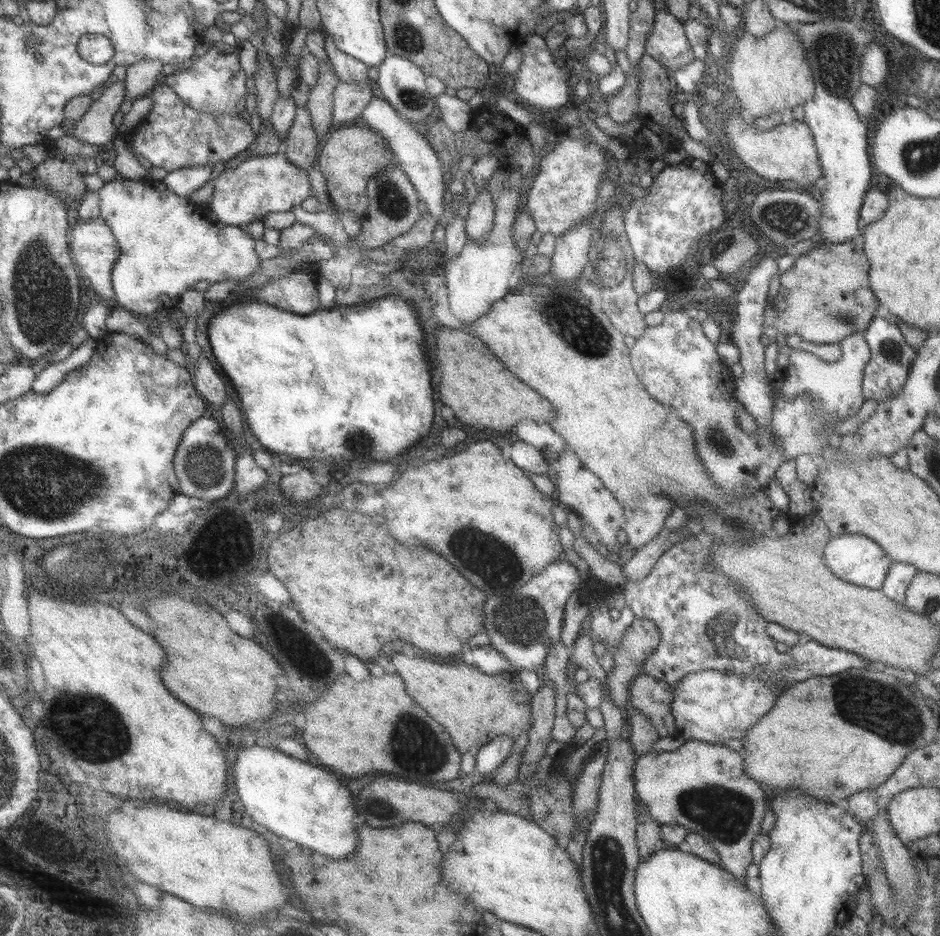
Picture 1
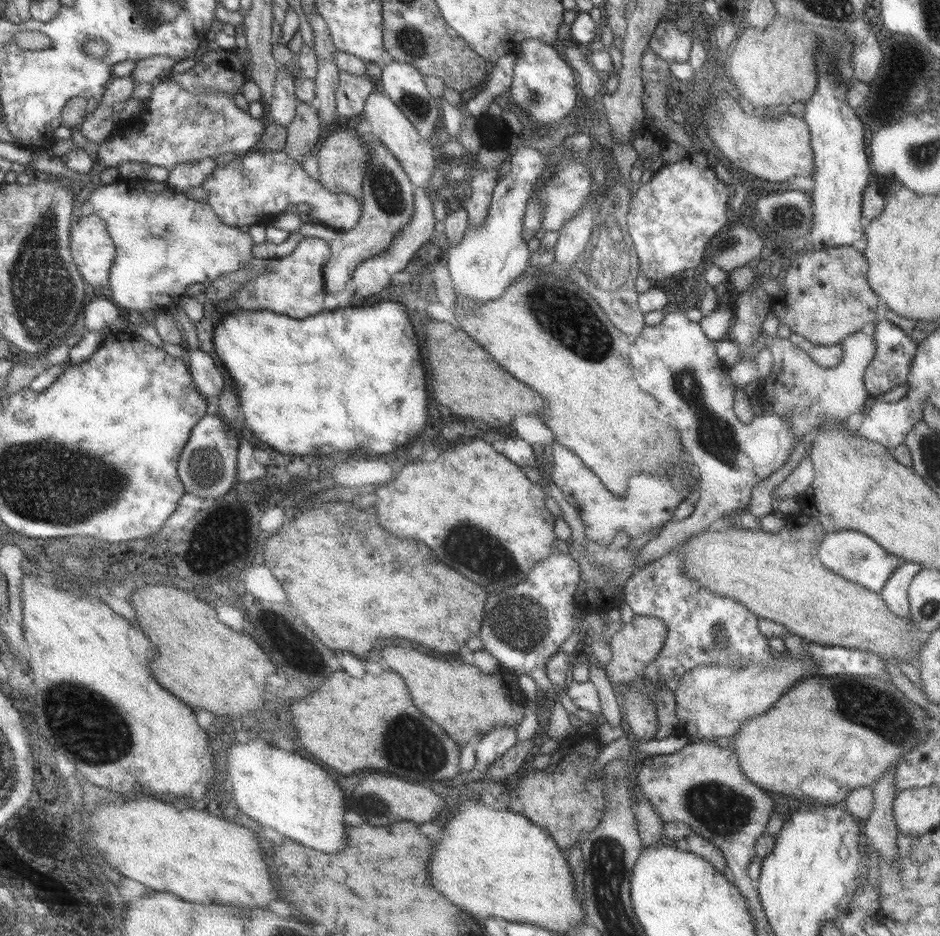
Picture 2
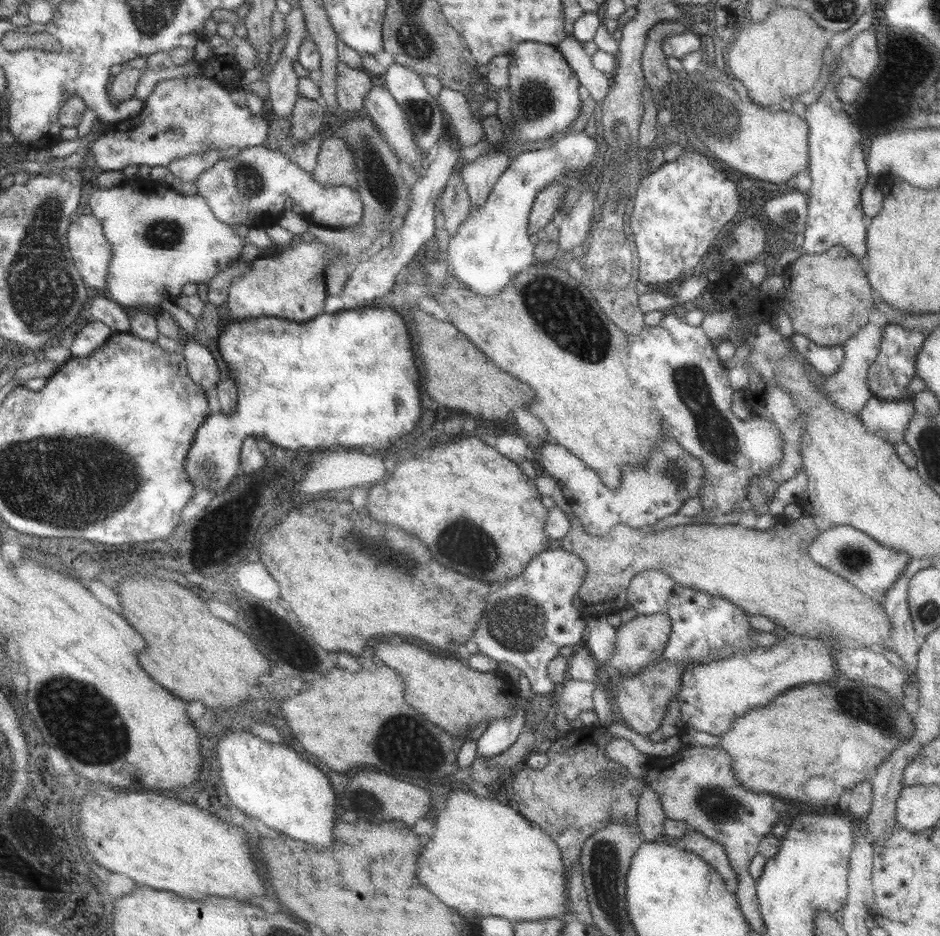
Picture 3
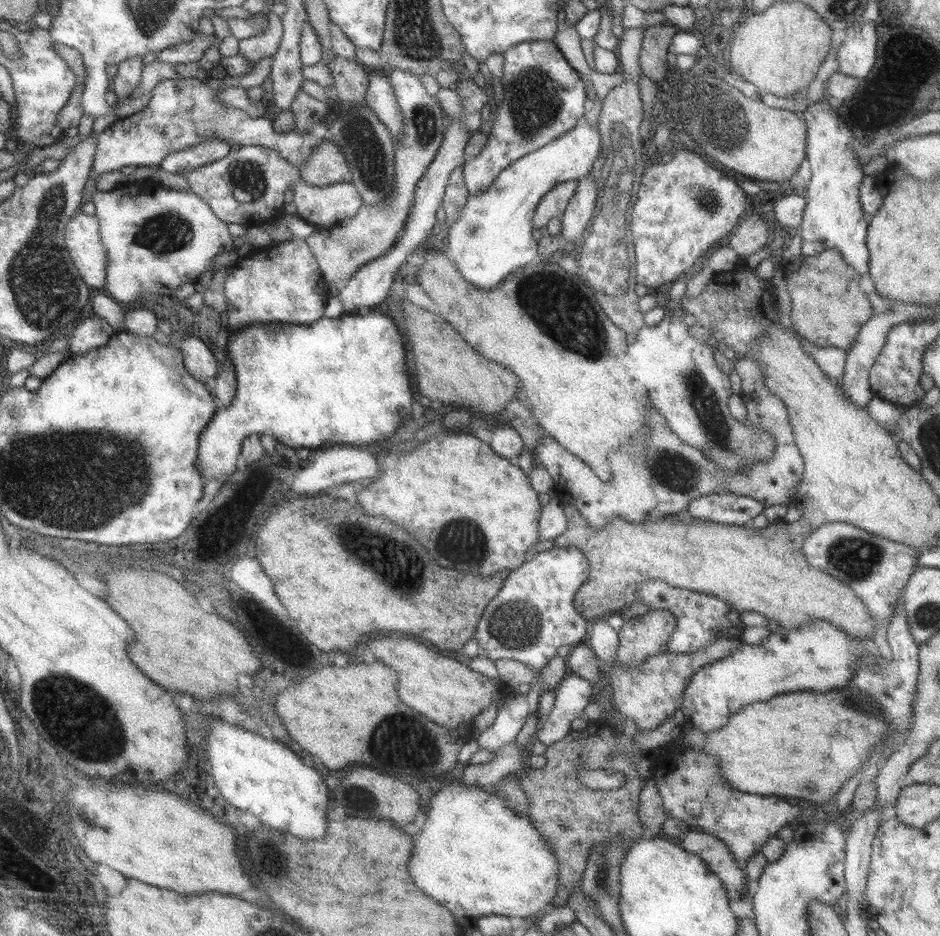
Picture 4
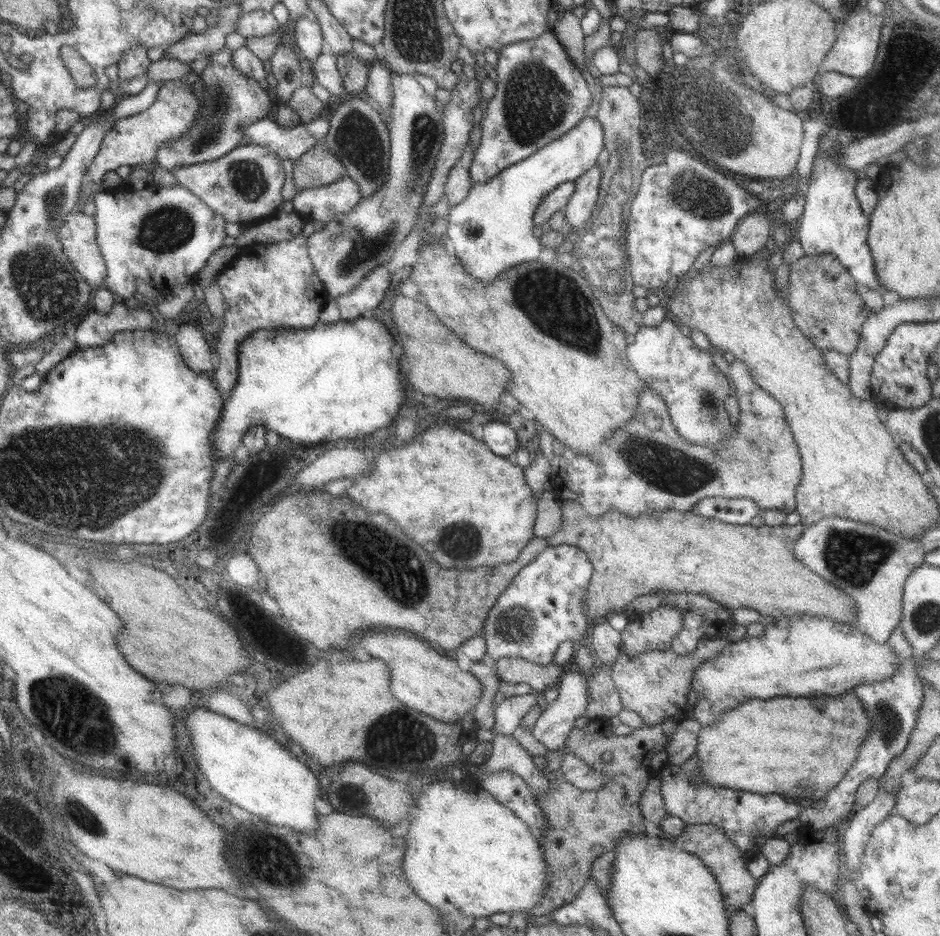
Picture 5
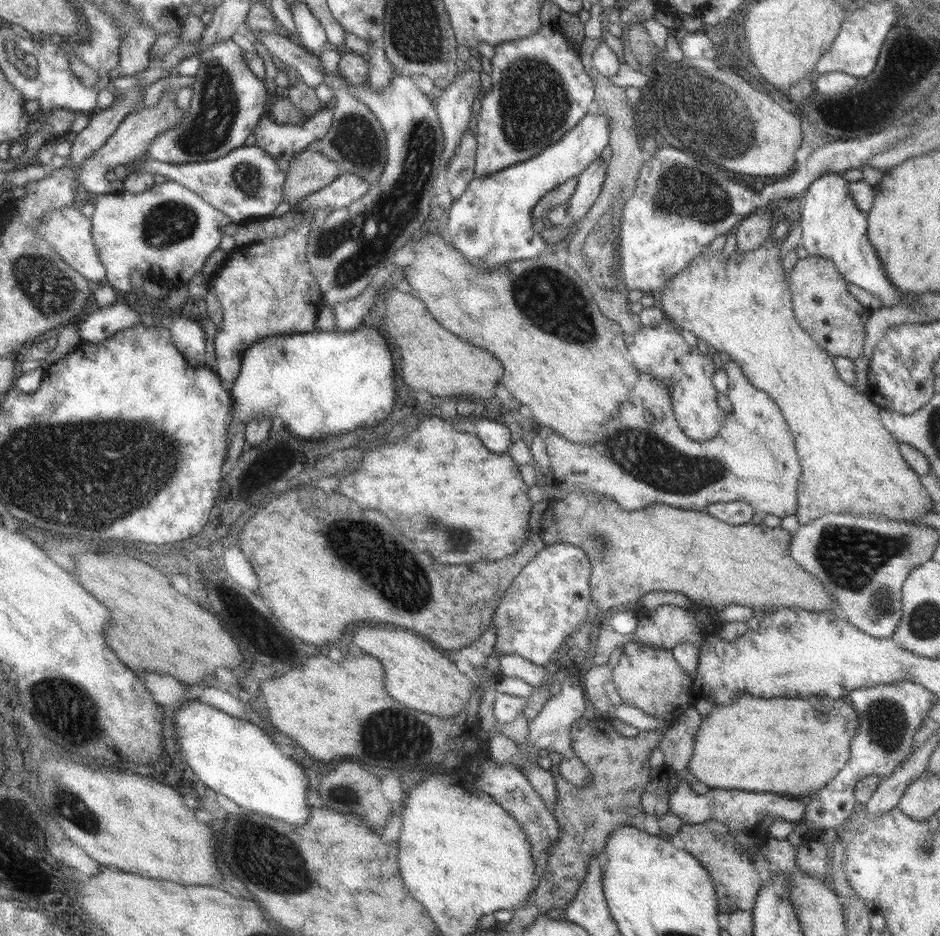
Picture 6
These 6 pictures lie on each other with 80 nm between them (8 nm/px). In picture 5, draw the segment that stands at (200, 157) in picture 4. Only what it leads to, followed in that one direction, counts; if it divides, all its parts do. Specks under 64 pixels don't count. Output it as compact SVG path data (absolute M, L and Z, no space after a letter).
M225 48L211 55L211 61L200 74L203 80L203 91L199 94L201 113L189 133L159 147L156 165L175 171L179 167L219 160L246 143L247 126L257 124L271 112L273 100L267 90L261 88L255 78L239 75L239 71L231 65L231 56L233 52Z

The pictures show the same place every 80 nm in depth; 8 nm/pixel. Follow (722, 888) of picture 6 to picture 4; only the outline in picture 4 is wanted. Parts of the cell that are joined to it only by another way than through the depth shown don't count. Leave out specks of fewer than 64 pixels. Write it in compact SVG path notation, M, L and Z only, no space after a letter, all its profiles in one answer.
M691 829L681 838L681 849L696 854L715 873L726 888L729 900L747 891L747 878L736 865L723 841L700 830Z

